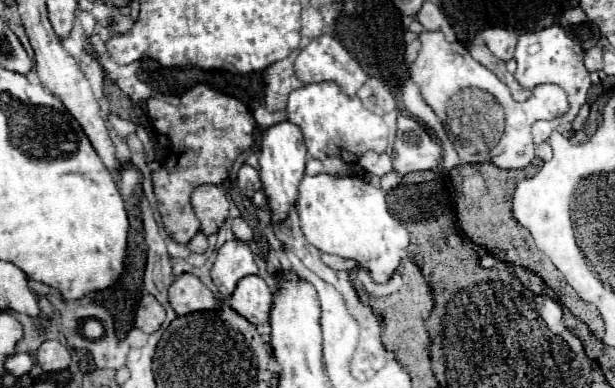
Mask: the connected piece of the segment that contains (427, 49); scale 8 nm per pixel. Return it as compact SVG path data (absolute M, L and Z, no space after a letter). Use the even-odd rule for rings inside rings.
M423 31L419 35L419 41L421 41L421 51L419 51L417 59L409 65L411 81L419 87L425 103L443 121L443 127L447 129L447 135L451 137L461 163L463 165L465 163L495 163L501 169L527 167L535 159L533 139L531 139L533 123L539 119L555 119L569 109L563 89L557 85L539 85L533 89L535 91L533 97L529 97L523 103L517 103L517 101L513 101L509 87L505 83L501 83L495 73L491 73L487 67L477 63L465 49L465 45L449 43L443 37L443 33L429 33L429 31Z

